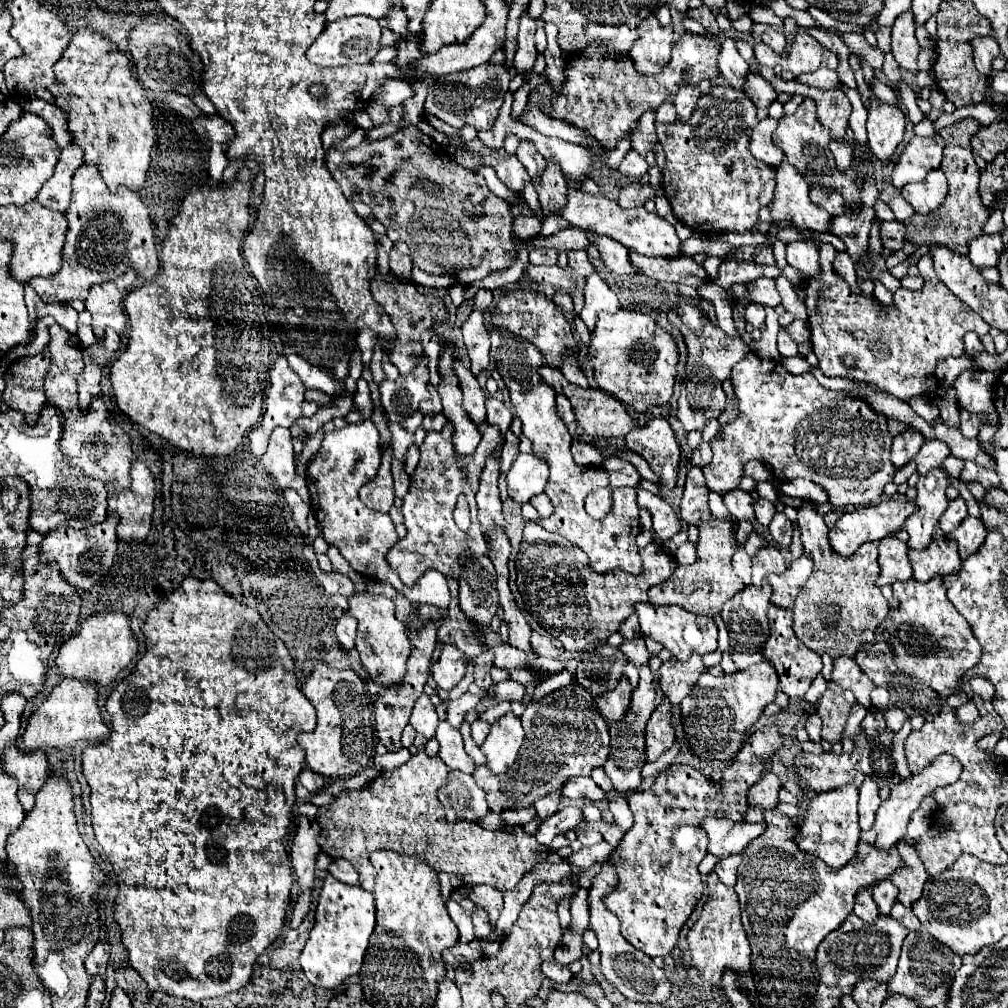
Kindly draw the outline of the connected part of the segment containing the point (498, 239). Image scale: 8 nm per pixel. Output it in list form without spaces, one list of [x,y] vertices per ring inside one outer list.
[[[415,126],[401,128],[381,140],[363,140],[347,152],[331,148],[325,166],[347,200],[355,202],[357,192],[357,200],[371,206],[373,216],[385,228],[399,232],[411,250],[413,264],[429,274],[451,274],[479,266],[483,253],[495,246],[503,246],[505,252],[514,250],[511,206],[487,188],[481,174],[447,158],[443,148]]]

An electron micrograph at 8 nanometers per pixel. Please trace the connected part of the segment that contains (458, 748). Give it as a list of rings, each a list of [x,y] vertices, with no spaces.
[[[441,720],[437,726],[435,738],[439,740],[439,758],[451,768],[461,770],[465,774],[471,774],[475,768],[475,762],[465,754],[463,750],[463,738],[457,728],[453,728],[447,720]]]

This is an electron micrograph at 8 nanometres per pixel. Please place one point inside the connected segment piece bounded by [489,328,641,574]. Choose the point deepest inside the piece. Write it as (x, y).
(610, 542)

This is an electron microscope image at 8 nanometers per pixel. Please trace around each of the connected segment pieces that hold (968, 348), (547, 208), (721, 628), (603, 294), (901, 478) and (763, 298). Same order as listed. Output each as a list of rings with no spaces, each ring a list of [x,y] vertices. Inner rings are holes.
[[[967,332],[963,340],[965,340],[965,352],[967,352],[969,356],[973,356],[973,354],[981,354],[981,352],[985,350],[981,338],[979,338],[975,332]]]
[[[547,160],[547,170],[535,190],[539,194],[541,212],[545,216],[555,214],[555,210],[563,210],[563,202],[567,202],[567,182],[553,160]]]
[[[717,614],[713,617],[714,622],[716,623],[718,627],[718,649],[726,649],[727,647],[730,647],[729,644],[729,632],[720,616],[720,614]]]
[[[591,274],[587,278],[583,294],[585,294],[585,306],[579,316],[587,324],[587,328],[595,326],[595,318],[599,312],[617,312],[621,308],[616,294],[609,290],[609,286],[603,282],[599,274]]]
[[[911,460],[911,462],[907,462],[903,468],[897,468],[897,472],[895,472],[895,478],[893,478],[893,482],[895,484],[901,484],[901,482],[907,482],[907,478],[911,476],[915,472],[915,462]]]
[[[759,278],[759,280],[751,282],[749,284],[749,294],[751,294],[751,300],[755,300],[759,304],[767,304],[771,308],[781,304],[779,292],[775,288],[775,280],[771,280],[771,278]]]

